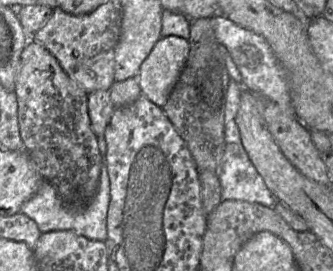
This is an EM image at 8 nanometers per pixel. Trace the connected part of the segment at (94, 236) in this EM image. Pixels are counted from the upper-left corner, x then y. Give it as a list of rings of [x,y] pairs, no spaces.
[[[103,135],[97,136],[97,144],[101,157],[101,171],[99,184],[94,197],[86,204],[71,205],[65,203],[56,189],[47,181],[42,180],[39,189],[20,208],[20,213],[31,218],[37,225],[40,233],[49,231],[73,231],[91,240],[104,241],[107,237],[106,221],[110,201],[110,185],[106,162],[106,141]]]

